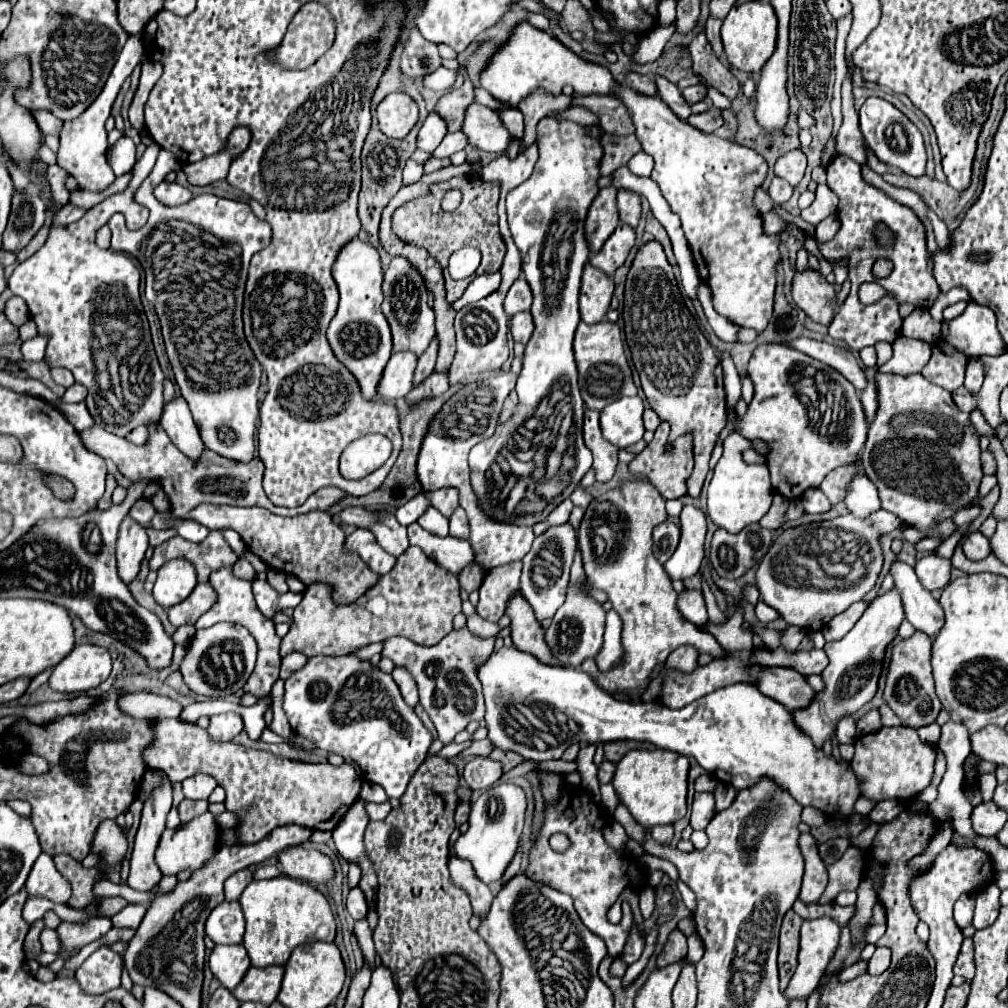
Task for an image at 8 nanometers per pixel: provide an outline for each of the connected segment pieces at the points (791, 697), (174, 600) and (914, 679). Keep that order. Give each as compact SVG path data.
M751 667L749 673L753 677L757 677L757 687L763 695L779 701L781 705L785 705L791 711L797 709L805 709L809 703L813 703L815 691L809 687L807 679L793 671L793 669L785 669L785 667Z
M173 559L159 569L159 577L153 587L153 597L161 607L169 609L185 601L195 585L197 573L193 565L185 559Z
M915 631L911 639L903 639L893 647L893 659L889 665L883 697L887 705L913 729L929 725L937 719L941 703L935 693L933 673L931 673L931 639L925 633Z

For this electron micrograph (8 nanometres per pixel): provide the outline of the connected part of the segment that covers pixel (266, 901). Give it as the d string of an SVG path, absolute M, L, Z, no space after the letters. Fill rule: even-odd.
M285 875L265 881L253 881L243 891L239 903L247 921L243 945L253 967L285 965L297 945L335 939L335 917L331 913L329 901L321 891L305 881L297 881Z

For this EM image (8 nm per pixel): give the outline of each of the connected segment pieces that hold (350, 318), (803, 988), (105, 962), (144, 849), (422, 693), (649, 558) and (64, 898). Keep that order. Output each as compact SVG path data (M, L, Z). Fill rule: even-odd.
M353 237L353 241L343 245L341 253L337 255L333 265L333 279L337 281L341 301L337 315L327 329L327 339L337 359L345 363L345 367L357 377L362 396L369 399L377 394L379 381L393 349L391 329L385 321L385 315L381 313L383 269L377 249L359 237Z
M829 917L805 921L801 925L799 965L785 991L787 999L807 999L809 993L819 985L819 979L837 951L839 935L841 925Z
M107 945L97 949L77 971L75 977L87 993L105 993L121 985L121 955L113 953Z
M159 773L161 779L163 779L163 785L153 791L153 795L149 797L149 801L145 803L143 807L143 815L141 815L141 825L139 825L139 831L135 835L135 843L133 843L133 853L131 853L131 869L129 869L129 877L127 877L127 885L131 889L137 889L137 891L151 891L159 885L161 881L161 871L155 863L155 849L157 849L157 843L159 843L159 837L165 829L165 817L171 809L171 799L173 799L173 793L171 793L171 783L169 779L165 779L163 773Z
M467 627L453 629L443 641L433 647L421 647L405 637L395 636L384 641L383 657L391 657L395 665L407 667L419 687L419 703L435 723L437 737L447 745L453 737L463 731L469 721L481 721L485 713L481 683L475 673L479 657L489 657L495 647L495 637L477 637Z
M623 481L617 489L593 499L585 511L577 537L589 583L607 591L613 609L623 619L621 641L625 647L623 663L613 667L609 673L601 673L593 659L582 663L583 671L589 673L591 679L607 693L625 691L633 701L639 701L641 693L649 685L649 675L655 665L665 663L669 653L681 645L695 645L701 653L711 653L715 659L725 657L723 647L713 635L681 617L671 579L651 551L651 531L665 519L665 499L649 481Z
M41 853L39 859L35 861L25 883L25 889L29 895L51 897L51 901L55 903L67 903L71 897L69 881L55 869L53 857L47 853Z

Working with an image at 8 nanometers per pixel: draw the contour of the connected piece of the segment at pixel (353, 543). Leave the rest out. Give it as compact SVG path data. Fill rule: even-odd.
M355 529L349 537L345 547L349 551L359 553L359 557L369 565L370 569L379 575L385 575L393 569L395 565L395 557L385 553L385 549L381 549L373 537L371 531L367 529Z

